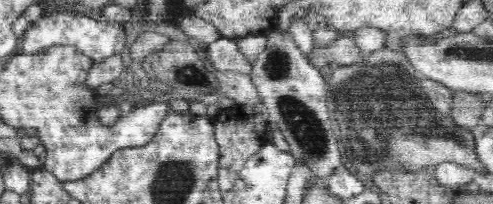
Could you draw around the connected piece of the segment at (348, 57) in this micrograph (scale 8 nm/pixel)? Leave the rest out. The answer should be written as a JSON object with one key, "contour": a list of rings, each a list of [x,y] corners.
{"contour":[[[339,37],[336,40],[330,40],[326,44],[318,44],[314,40],[312,50],[306,54],[308,63],[314,66],[318,71],[329,64],[344,65],[356,64],[367,58],[368,53],[360,53],[354,46],[350,37]]]}

